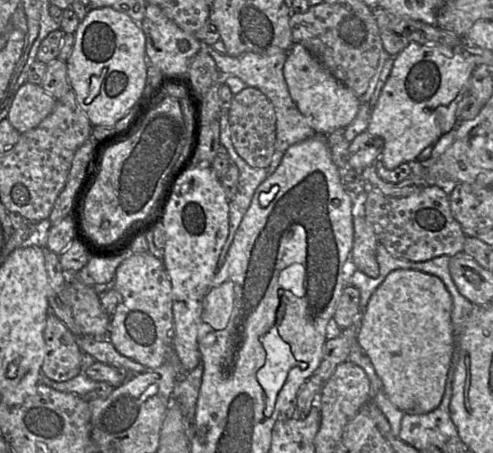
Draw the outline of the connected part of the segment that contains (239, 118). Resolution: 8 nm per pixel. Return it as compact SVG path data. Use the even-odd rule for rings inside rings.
M247 86L233 95L228 122L231 141L238 155L253 168L267 169L276 141L276 115L269 99L259 89Z

